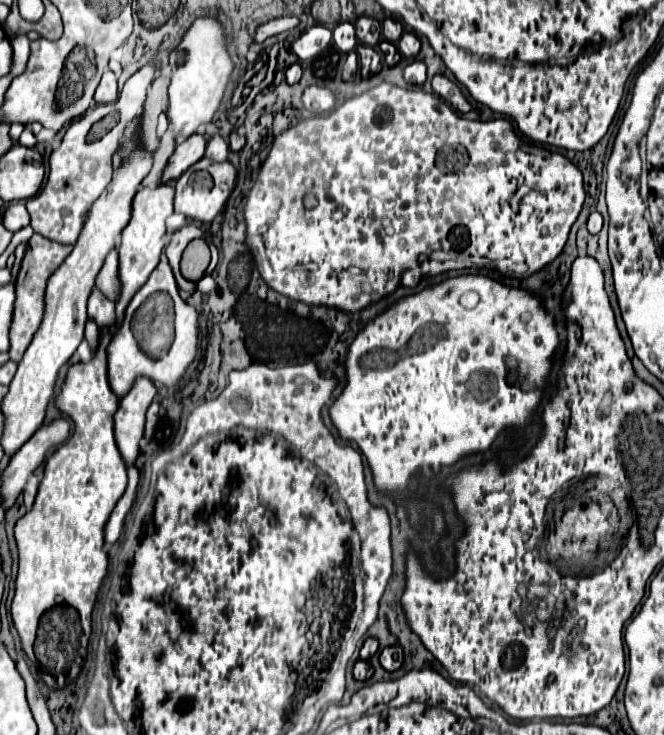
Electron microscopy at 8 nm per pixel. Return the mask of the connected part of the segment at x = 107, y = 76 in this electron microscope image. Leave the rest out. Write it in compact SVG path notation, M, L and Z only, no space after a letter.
M106 70L102 74L102 80L96 88L96 94L94 94L94 100L104 104L104 102L114 102L118 98L118 84L116 84L116 76L112 70Z

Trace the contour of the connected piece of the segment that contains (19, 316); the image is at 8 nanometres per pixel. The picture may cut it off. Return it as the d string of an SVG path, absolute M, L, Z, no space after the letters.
M34 234L28 242L24 260L22 260L22 268L20 274L16 278L16 304L14 304L14 318L12 318L12 326L10 326L10 360L20 362L22 354L26 352L34 332L40 326L40 318L44 314L44 290L46 290L46 280L48 276L64 262L64 256L68 256L68 252L72 250L72 246L64 246L58 242L52 242L44 236Z

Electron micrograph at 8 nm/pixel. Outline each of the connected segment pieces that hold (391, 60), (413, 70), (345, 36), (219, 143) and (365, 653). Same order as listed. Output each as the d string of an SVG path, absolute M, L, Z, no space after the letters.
M382 40L380 44L378 44L378 48L380 48L380 52L382 52L382 58L384 58L384 62L388 64L388 66L394 66L394 64L398 64L400 62L400 52L398 52L398 48L396 48L396 44L390 44L390 42L386 42L386 40Z
M420 60L410 62L410 64L404 68L404 80L406 80L408 84L422 86L424 80L426 80L426 66L424 66L424 62L420 62Z
M340 22L336 24L336 28L332 30L332 38L334 44L342 50L342 52L352 52L356 48L356 34L354 34L354 26L350 22Z
M218 134L212 136L212 138L208 138L208 142L206 142L206 154L204 154L206 158L222 162L222 160L228 160L228 152L230 152L230 148L228 148L228 142L224 138L220 138Z
M366 638L362 648L360 648L360 660L368 660L370 656L374 656L378 650L378 640L376 638Z

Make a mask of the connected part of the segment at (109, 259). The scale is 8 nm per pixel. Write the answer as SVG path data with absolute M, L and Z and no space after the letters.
M112 248L112 252L108 252L104 266L100 268L98 276L96 276L96 286L110 298L116 300L118 290L120 290L120 282L118 282L118 250Z

